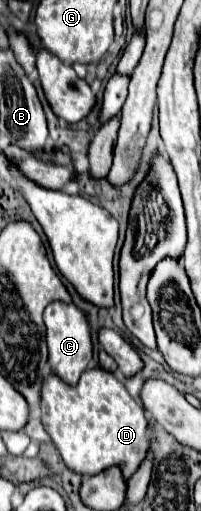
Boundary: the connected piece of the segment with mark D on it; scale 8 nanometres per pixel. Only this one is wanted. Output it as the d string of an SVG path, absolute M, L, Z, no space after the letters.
M103 368L85 370L75 386L49 374L41 388L41 422L65 464L79 474L97 474L107 466L121 464L125 478L129 478L149 446L143 406L127 392L125 384Z

